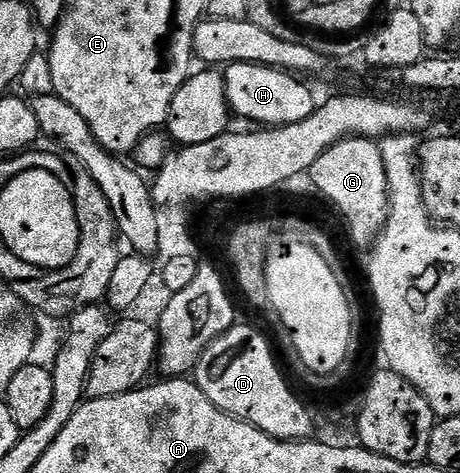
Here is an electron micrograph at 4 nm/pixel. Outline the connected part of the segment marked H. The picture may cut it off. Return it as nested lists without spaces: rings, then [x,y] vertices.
[[[235,62],[226,67],[223,77],[230,109],[236,115],[238,113],[249,120],[259,122],[255,124],[276,126],[300,123],[317,109],[317,101],[315,102],[310,88],[302,83],[302,79],[289,72],[275,70],[270,66]]]

